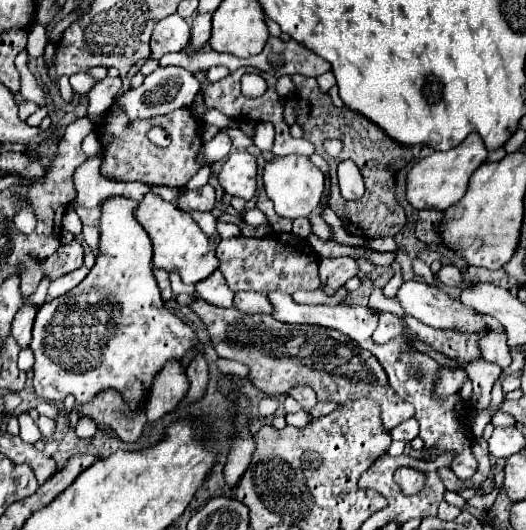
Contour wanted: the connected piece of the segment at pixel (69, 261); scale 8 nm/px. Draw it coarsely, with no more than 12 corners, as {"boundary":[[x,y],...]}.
{"boundary":[[73,239],[43,261],[57,279],[83,265],[83,245]]}

